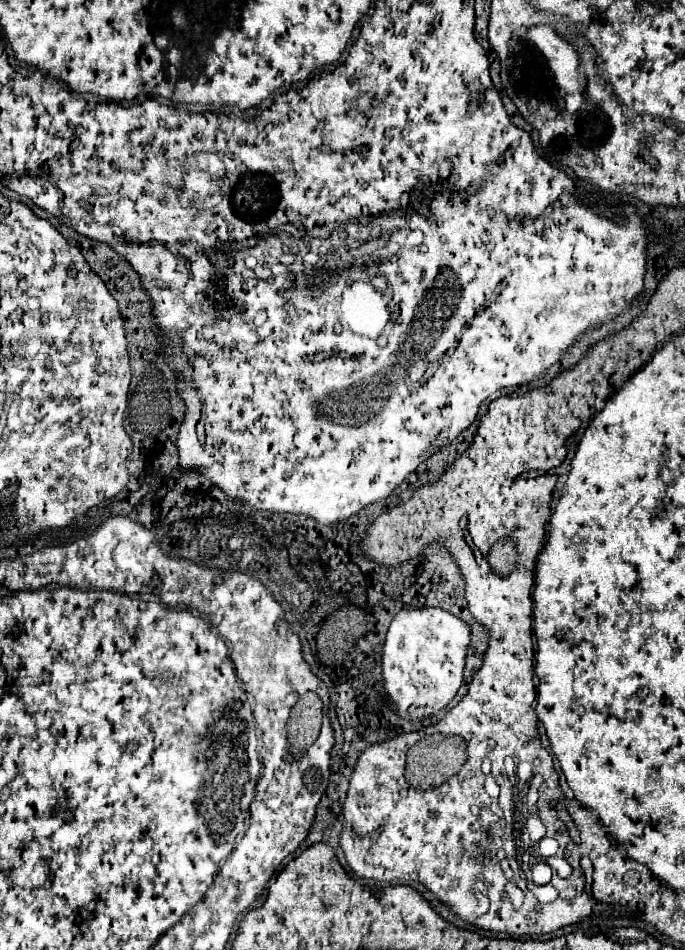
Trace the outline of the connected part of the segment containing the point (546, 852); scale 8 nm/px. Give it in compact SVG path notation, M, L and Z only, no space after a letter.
M544 836L539 842L539 854L541 857L551 857L552 855L560 855L560 844L558 849L553 852L553 838L552 836Z

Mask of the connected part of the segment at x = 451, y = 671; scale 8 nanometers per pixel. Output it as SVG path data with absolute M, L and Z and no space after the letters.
M414 608L414 610L400 610L390 623L386 644L382 650L382 676L384 676L384 690L388 696L388 702L398 708L398 714L402 718L408 718L410 706L430 706L434 712L440 712L458 692L462 684L462 672L464 672L464 656L470 642L470 630L468 626L456 618L454 614L448 614L442 608Z

